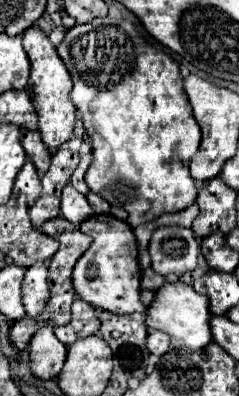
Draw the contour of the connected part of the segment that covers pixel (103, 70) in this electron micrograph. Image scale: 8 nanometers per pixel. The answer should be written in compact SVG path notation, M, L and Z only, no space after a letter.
M96 18L86 24L76 24L66 32L66 38L58 46L58 54L74 82L70 100L82 112L84 128L92 138L94 160L84 176L88 188L102 196L110 206L124 208L132 228L152 222L160 214L180 212L194 204L198 188L188 172L188 164L198 150L200 128L182 90L178 64L166 52L150 46L126 18Z

